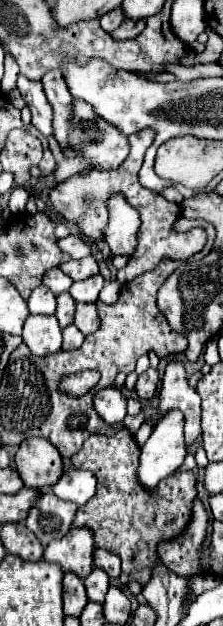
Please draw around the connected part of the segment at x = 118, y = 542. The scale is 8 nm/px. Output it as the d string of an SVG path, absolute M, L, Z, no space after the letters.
M121 429L115 437L89 437L81 451L71 457L77 469L93 471L97 477L97 493L87 505L77 509L73 527L89 527L95 547L107 549L121 559L121 577L125 585L135 579L145 585L157 561L157 543L179 535L191 519L193 499L197 497L193 471L175 473L163 479L153 491L141 487L135 479L135 465L139 461L139 445L129 429Z

